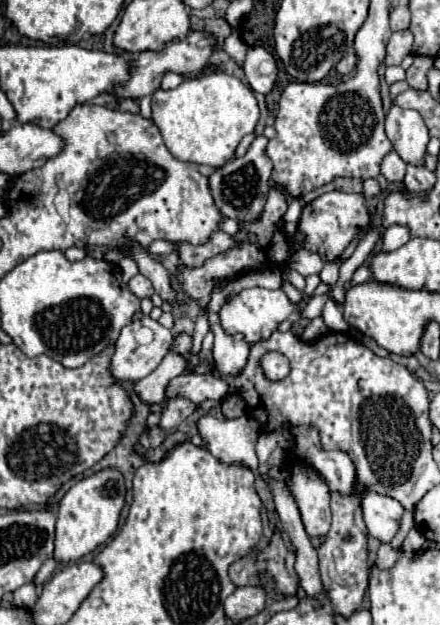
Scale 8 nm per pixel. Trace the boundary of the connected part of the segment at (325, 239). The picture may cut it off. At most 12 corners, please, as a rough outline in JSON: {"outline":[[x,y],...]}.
{"outline":[[331,191],[303,207],[299,229],[323,261],[369,223],[363,195]]}

